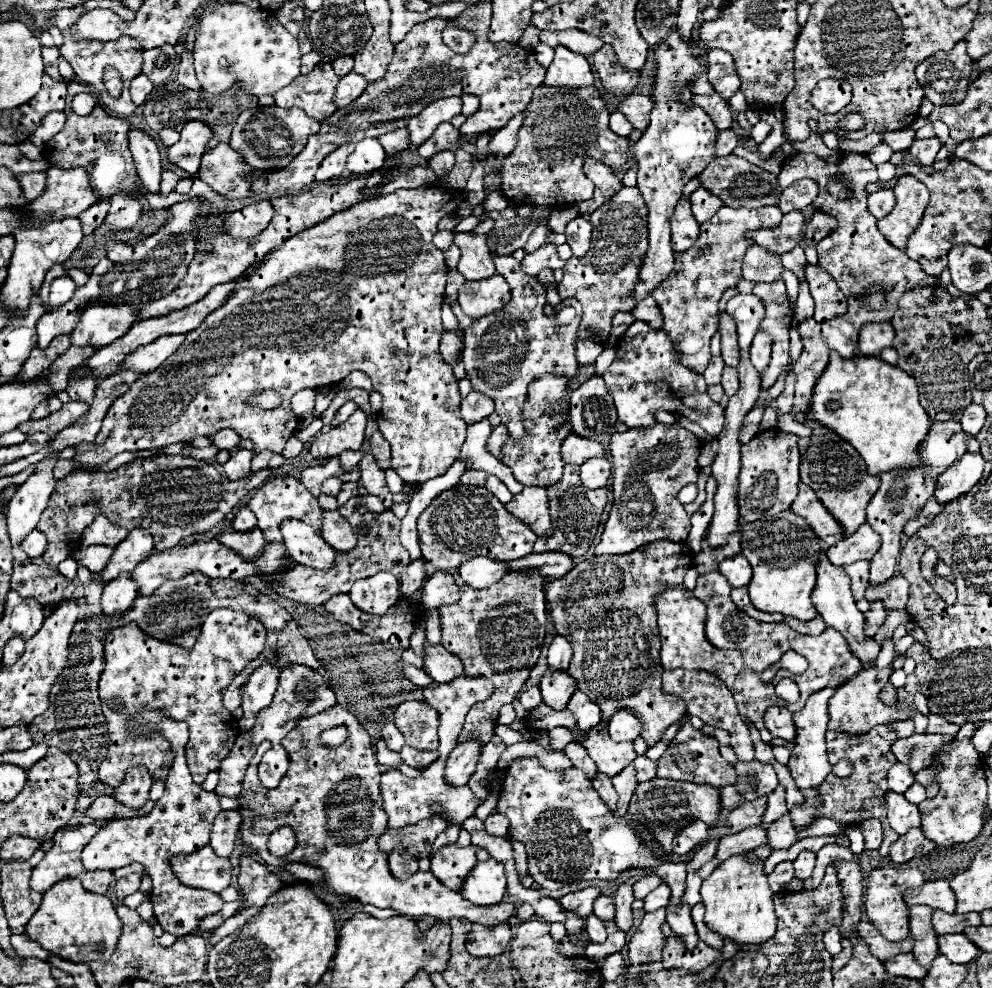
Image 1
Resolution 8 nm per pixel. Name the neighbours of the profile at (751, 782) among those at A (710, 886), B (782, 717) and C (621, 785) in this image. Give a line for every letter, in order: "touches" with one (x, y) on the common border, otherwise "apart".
A: apart
B: apart
C: apart

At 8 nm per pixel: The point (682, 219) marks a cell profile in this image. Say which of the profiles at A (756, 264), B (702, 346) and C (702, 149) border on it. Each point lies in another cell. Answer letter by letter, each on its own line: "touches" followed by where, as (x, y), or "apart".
A: apart
B: touches (693, 243)
C: touches (670, 225)

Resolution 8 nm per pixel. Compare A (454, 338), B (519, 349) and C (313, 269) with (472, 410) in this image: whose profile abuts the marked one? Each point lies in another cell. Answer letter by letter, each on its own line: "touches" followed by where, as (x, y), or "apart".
A: apart
B: touches (485, 396)
C: touches (460, 413)

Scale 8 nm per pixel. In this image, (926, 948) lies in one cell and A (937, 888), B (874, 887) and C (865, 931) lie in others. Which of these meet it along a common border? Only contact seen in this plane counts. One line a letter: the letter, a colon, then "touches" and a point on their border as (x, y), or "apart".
A: touches (922, 905)
B: touches (908, 921)
C: touches (912, 943)

